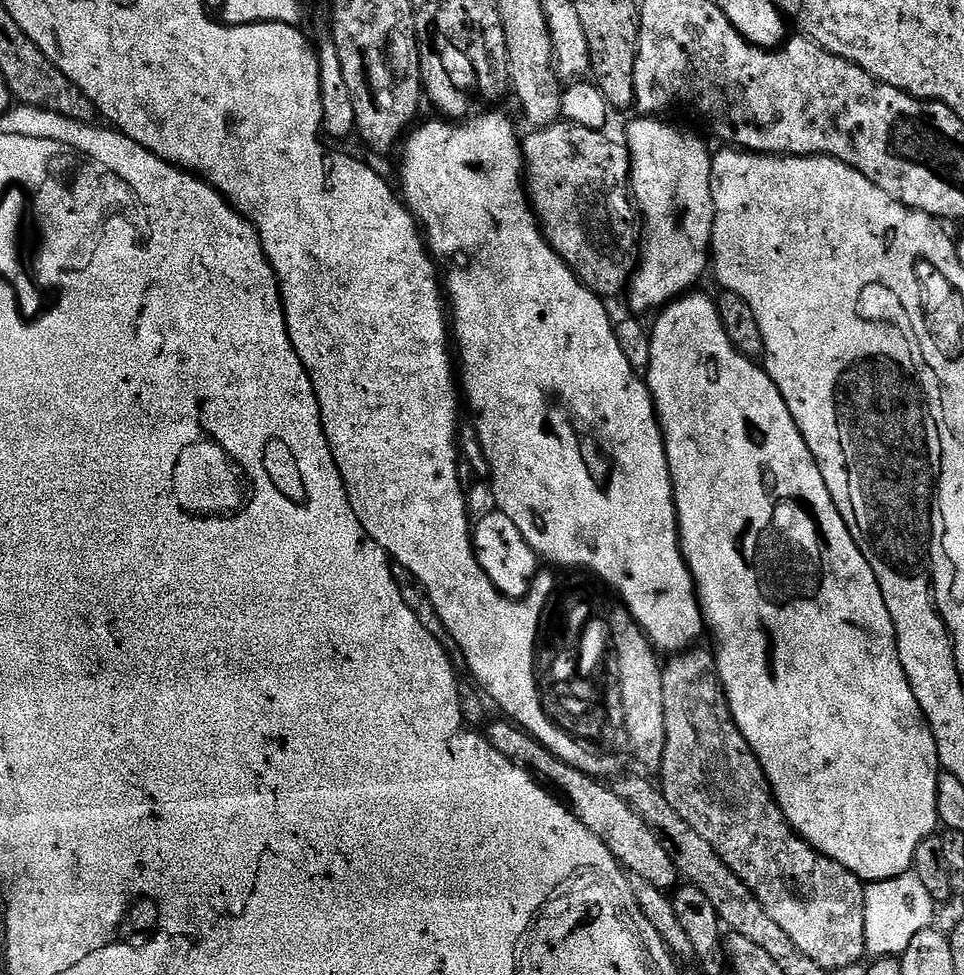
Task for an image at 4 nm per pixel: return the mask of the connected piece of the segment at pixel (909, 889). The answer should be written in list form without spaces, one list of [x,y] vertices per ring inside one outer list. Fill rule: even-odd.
[[[909,870],[889,880],[877,880],[864,889],[866,902],[866,952],[869,957],[903,956],[906,946],[922,930],[933,927],[934,902],[926,886]]]

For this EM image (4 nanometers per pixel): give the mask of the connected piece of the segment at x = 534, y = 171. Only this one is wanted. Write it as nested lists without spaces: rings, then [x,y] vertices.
[[[557,122],[549,128],[538,128],[529,131],[529,133],[529,136],[525,135],[522,140],[526,191],[532,211],[535,212],[536,219],[540,221],[544,229],[544,236],[548,239],[549,246],[572,267],[572,273],[590,291],[595,292],[597,296],[609,298],[608,296],[618,295],[620,291],[621,295],[629,287],[630,281],[640,263],[640,254],[642,251],[642,216],[638,211],[638,205],[632,191],[632,158],[628,155],[627,147],[621,141],[619,144],[618,141],[604,136],[608,134],[605,134],[603,131],[595,132],[586,126],[578,126],[577,124],[569,124],[567,122]]]

